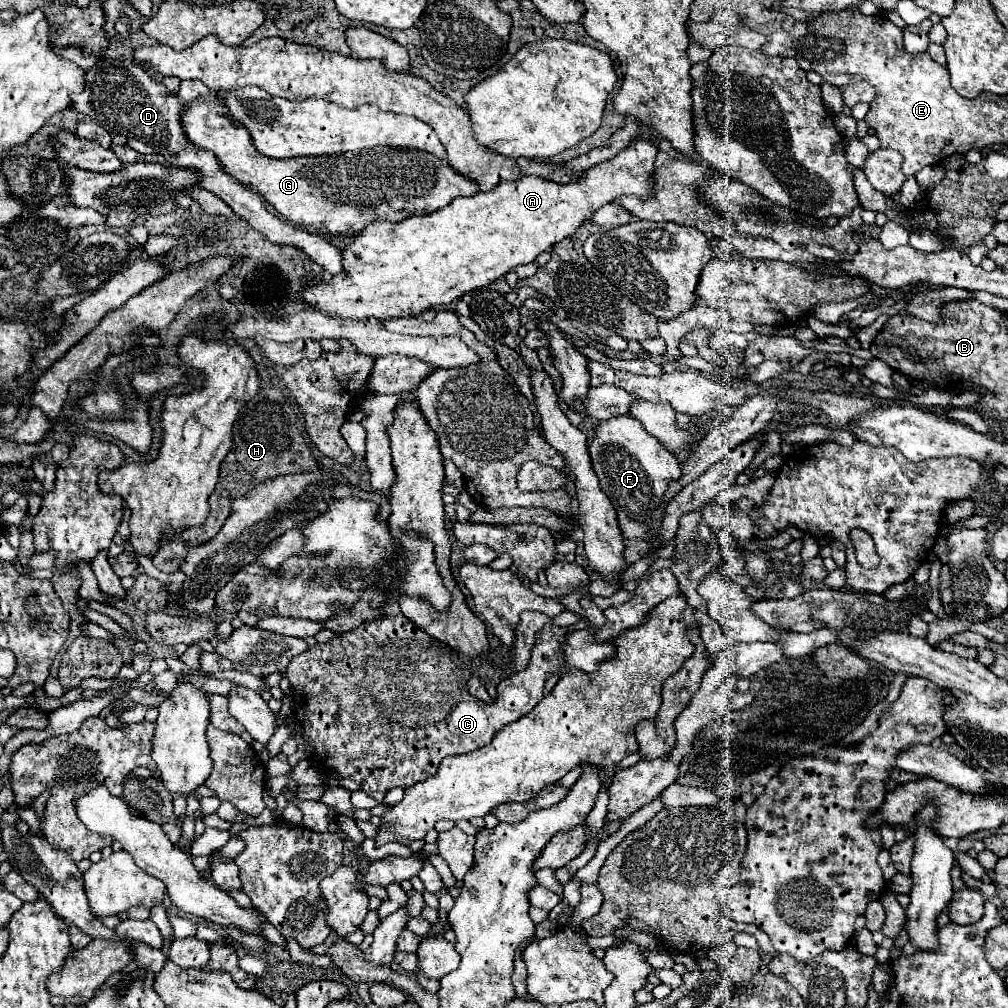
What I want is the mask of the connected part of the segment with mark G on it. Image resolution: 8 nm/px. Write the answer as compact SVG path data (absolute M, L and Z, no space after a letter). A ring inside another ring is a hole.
M201 96L187 104L183 112L183 128L187 132L187 138L197 144L199 148L215 152L219 164L223 164L223 170L227 170L231 176L235 176L239 182L249 184L255 188L273 208L287 218L291 224L307 226L323 236L355 236L361 232L367 224L373 220L391 220L399 222L415 214L431 214L443 206L447 206L451 200L459 196L471 196L477 194L477 184L467 180L465 176L451 172L449 164L441 162L433 154L411 150L411 148L391 148L391 146L379 146L379 148L365 148L361 154L347 152L347 154L327 154L327 156L301 156L301 158L289 158L289 160L275 160L259 154L251 142L251 136L247 128L237 124L229 108L215 96Z

